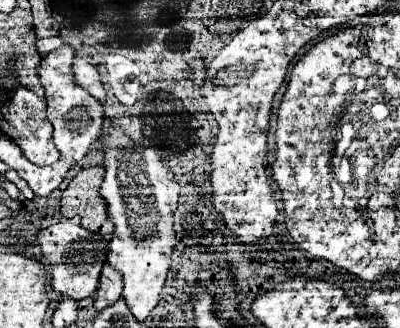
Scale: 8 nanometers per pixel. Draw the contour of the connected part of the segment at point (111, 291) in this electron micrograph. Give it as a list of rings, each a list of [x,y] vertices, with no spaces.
[[[105,263],[103,273],[99,275],[99,287],[97,287],[97,295],[93,301],[95,309],[101,311],[103,307],[115,303],[121,297],[121,289],[123,289],[123,283],[121,283],[119,271],[115,271],[109,263]]]

